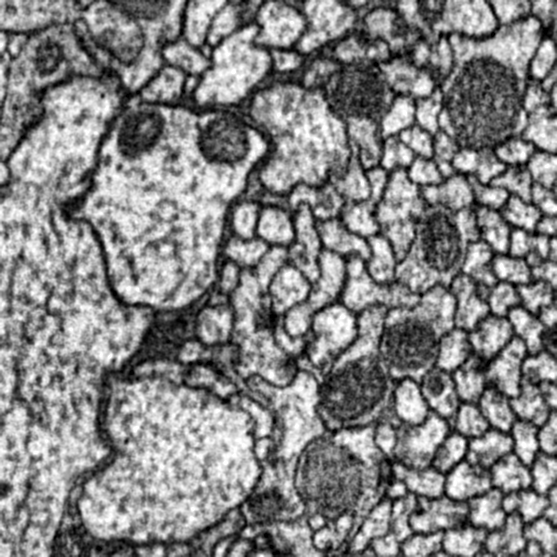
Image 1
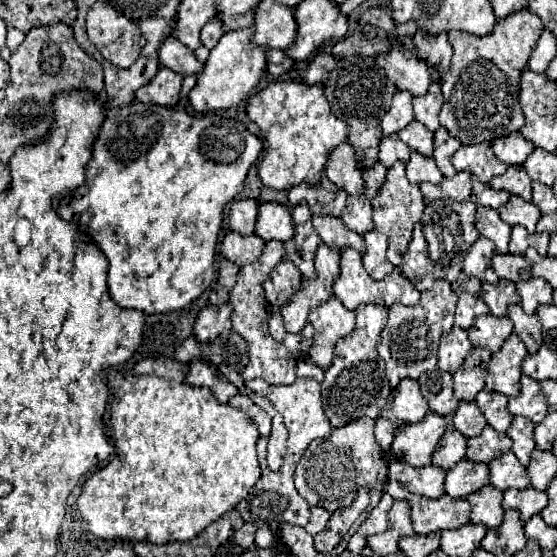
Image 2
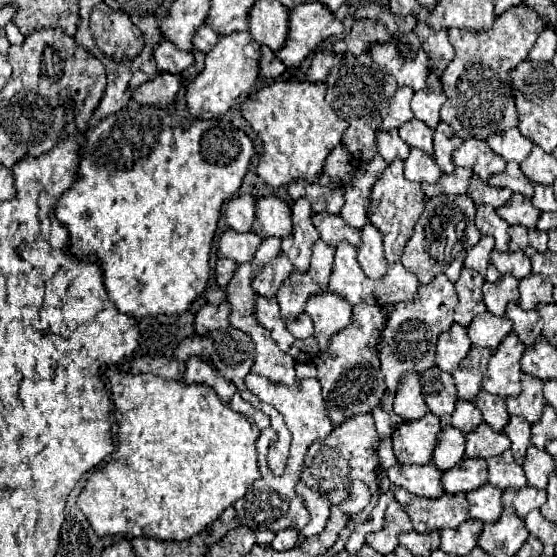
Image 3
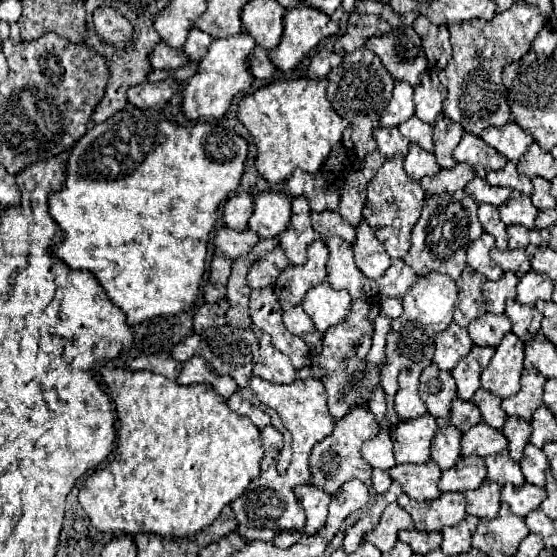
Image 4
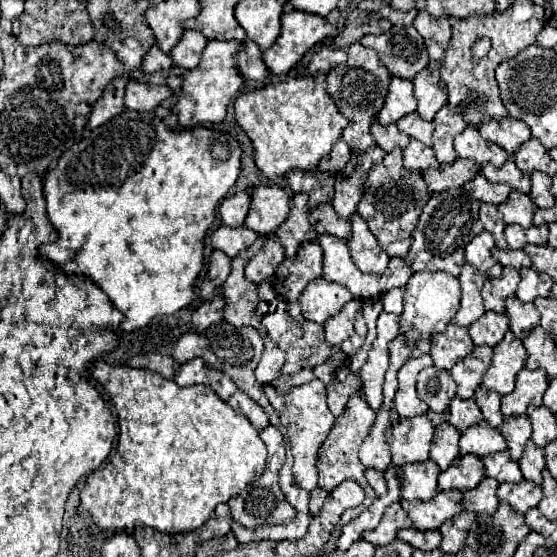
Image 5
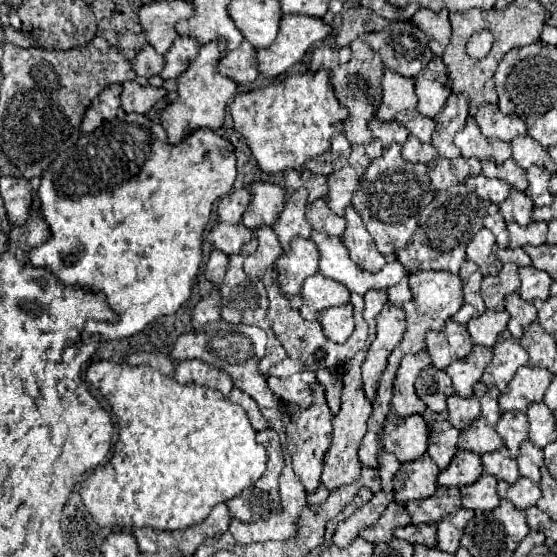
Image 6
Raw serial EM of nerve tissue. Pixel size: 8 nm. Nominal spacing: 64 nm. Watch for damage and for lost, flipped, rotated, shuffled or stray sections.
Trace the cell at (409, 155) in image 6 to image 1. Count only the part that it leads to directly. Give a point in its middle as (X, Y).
(423, 172)

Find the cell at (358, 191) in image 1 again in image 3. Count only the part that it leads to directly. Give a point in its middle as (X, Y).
(339, 165)

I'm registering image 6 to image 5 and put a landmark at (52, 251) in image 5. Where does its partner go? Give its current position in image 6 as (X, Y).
(52, 251)

